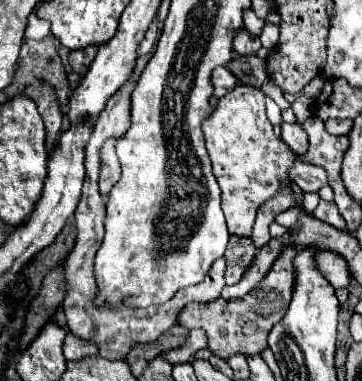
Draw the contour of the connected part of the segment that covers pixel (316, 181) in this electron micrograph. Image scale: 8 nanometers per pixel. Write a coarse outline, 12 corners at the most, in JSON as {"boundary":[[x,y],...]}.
{"boundary":[[293,153],[287,175],[301,191],[327,185],[323,167],[305,163]]}

